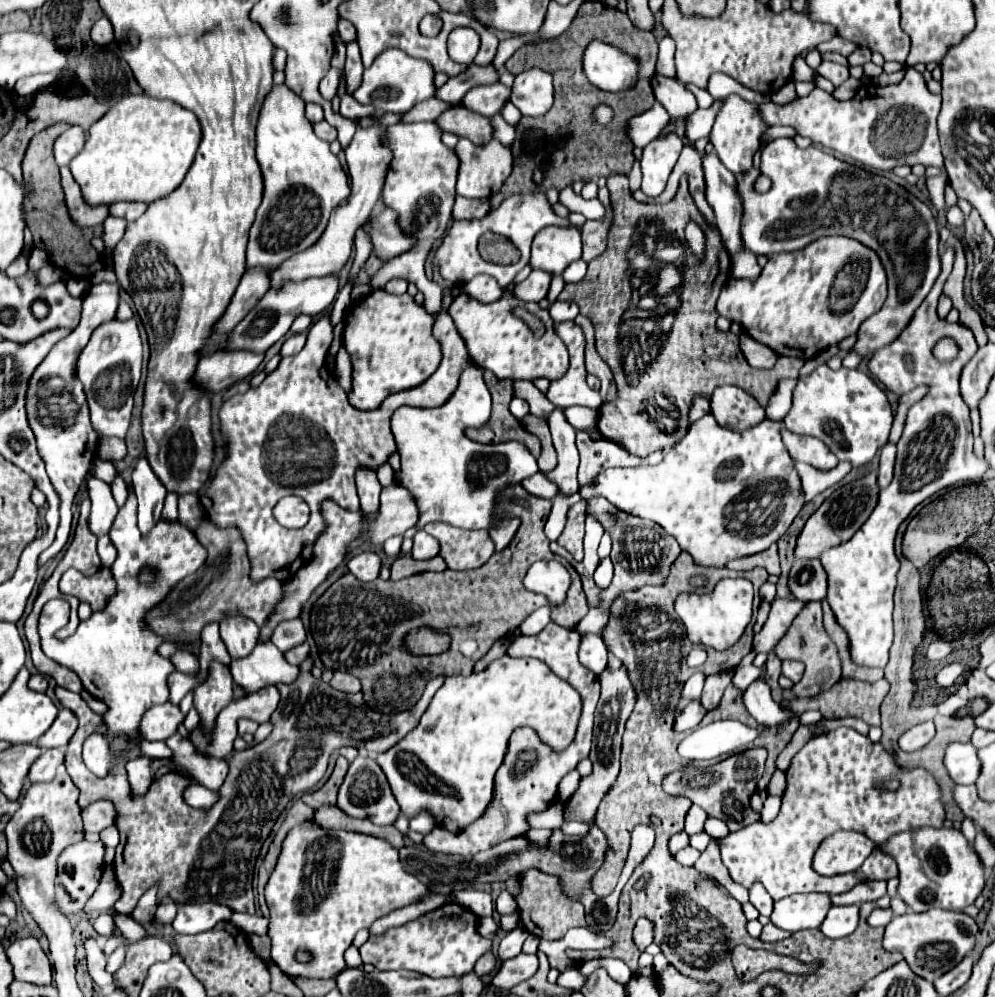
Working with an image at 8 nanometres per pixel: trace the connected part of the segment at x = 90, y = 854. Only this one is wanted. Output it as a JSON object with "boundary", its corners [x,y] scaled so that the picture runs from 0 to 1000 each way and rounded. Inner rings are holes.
{"boundary":[[[79,844],[69,848],[61,858],[59,858],[59,878],[55,884],[55,894],[57,894],[57,906],[63,916],[73,918],[85,910],[85,906],[91,902],[95,896],[102,876],[104,876],[104,858],[106,858],[106,848],[104,844],[89,846],[89,844]]]}

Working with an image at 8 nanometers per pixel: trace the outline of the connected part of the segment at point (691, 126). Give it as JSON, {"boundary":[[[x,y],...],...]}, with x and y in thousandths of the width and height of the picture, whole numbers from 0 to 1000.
{"boundary":[[[719,100],[713,109],[701,109],[690,121],[688,121],[688,137],[692,141],[701,141],[705,137],[713,137],[713,131],[717,127],[719,115],[725,108],[727,101]]]}

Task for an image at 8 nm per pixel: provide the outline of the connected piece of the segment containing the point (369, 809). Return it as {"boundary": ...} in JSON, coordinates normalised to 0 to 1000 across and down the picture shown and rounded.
{"boundary":[[[361,755],[359,761],[351,767],[347,783],[341,789],[339,807],[355,819],[371,819],[377,827],[395,827],[401,817],[401,807],[393,795],[389,779],[385,777],[379,763],[367,755]]]}

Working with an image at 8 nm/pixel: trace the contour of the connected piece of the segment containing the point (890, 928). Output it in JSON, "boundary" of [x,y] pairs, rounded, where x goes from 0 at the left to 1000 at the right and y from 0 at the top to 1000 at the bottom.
{"boundary":[[[934,912],[930,916],[910,916],[906,920],[897,920],[889,932],[887,950],[893,954],[906,954],[914,970],[928,982],[938,984],[958,972],[970,958],[974,958],[980,950],[980,938],[984,930],[978,920],[968,914],[946,914]]]}

